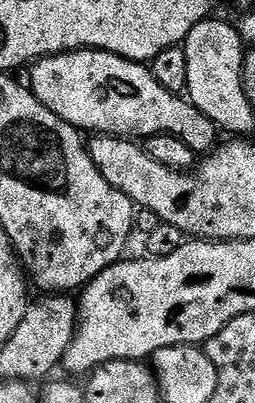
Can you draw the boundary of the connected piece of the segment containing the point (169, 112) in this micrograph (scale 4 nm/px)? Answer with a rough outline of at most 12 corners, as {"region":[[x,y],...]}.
{"region":[[98,48],[31,65],[38,102],[81,133],[167,134],[216,124],[147,63]]}

